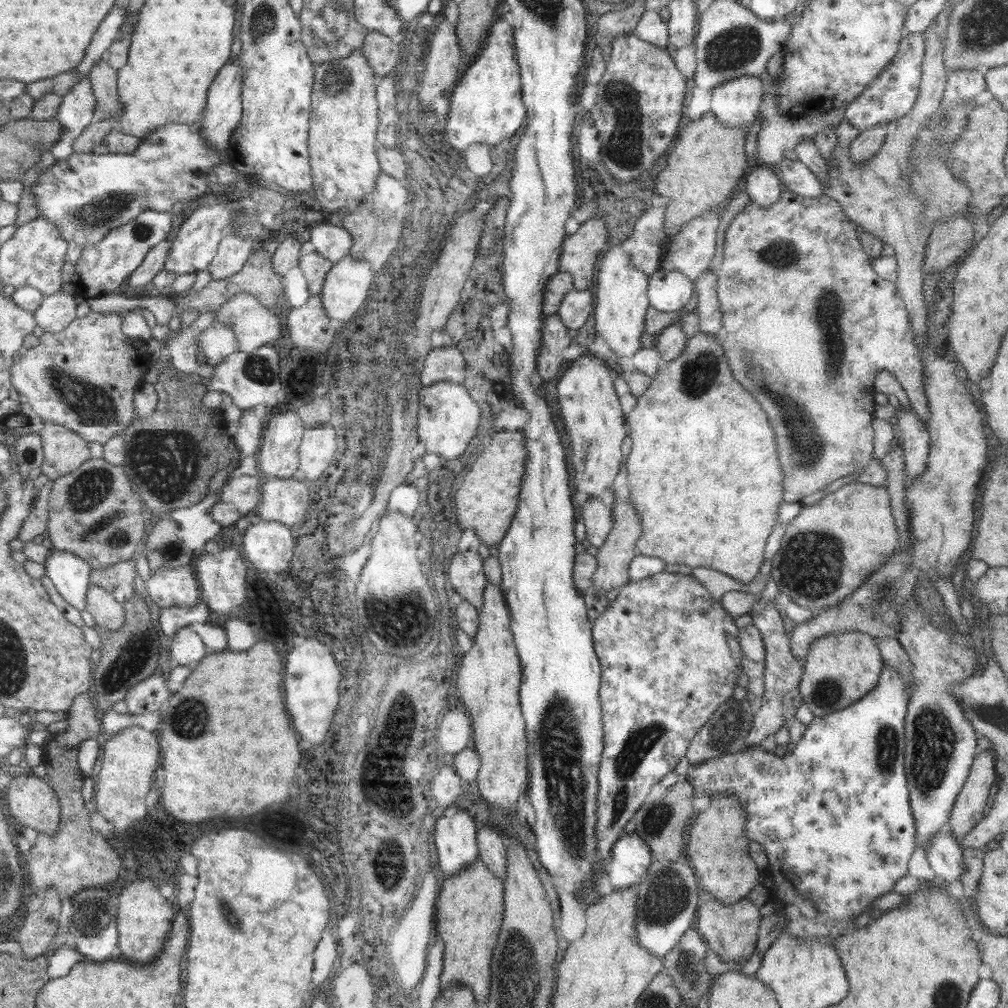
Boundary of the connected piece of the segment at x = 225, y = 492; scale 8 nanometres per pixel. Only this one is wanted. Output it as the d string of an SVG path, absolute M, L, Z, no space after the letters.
M240 475L226 480L226 483L220 488L216 500L231 504L238 509L240 516L243 516L256 511L261 496L258 477Z

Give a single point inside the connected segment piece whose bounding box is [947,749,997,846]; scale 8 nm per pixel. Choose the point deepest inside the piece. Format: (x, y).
(968, 810)

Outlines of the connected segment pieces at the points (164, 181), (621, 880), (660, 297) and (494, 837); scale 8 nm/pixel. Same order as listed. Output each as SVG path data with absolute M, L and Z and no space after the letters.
M200 122L191 125L168 123L149 131L132 154L74 151L67 159L55 161L52 166L37 171L38 183L26 190L34 195L36 207L40 209L42 217L58 227L64 241L75 242L85 248L98 244L110 231L120 229L148 210L169 213L177 202L188 204L192 199L200 198L209 191L208 173L212 172L214 166L226 162L228 154L224 152L217 155L205 141Z
M623 832L615 840L605 871L615 889L627 889L636 886L652 863L648 844L635 832Z
M661 268L649 276L647 295L650 307L660 312L684 312L684 306L693 295L691 280L676 271Z
M478 826L477 847L479 858L503 882L506 876L506 851L499 832L490 826Z

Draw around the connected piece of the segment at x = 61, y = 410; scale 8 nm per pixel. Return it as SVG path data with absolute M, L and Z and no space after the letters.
M91 311L86 316L77 316L61 332L44 332L40 344L13 363L12 386L26 396L44 424L66 427L84 440L102 445L130 424L136 414L134 395L145 382L144 375L158 353L153 343L123 334L122 319L115 312Z

